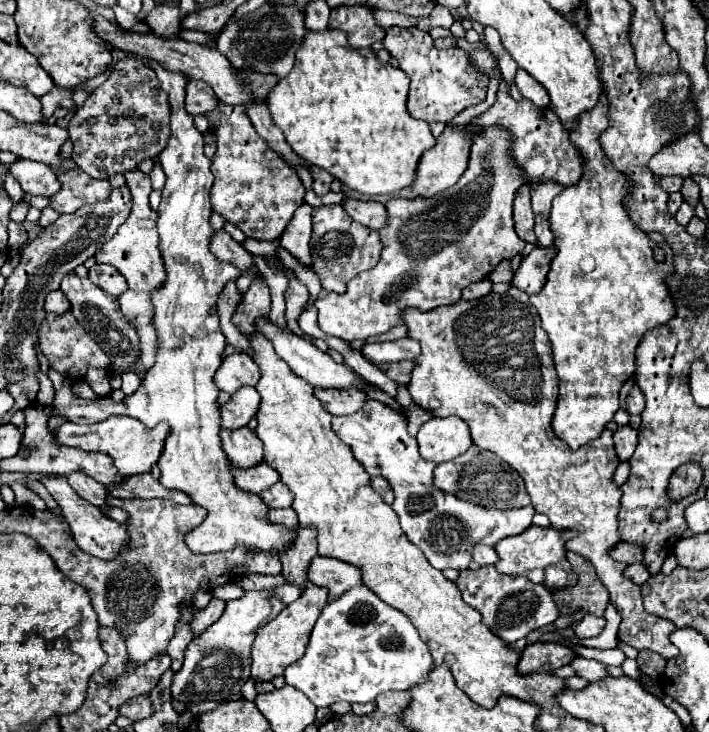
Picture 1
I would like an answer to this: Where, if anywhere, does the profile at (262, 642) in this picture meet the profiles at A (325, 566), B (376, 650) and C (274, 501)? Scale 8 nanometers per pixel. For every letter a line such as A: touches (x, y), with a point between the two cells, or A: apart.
A: touches (321, 586)
B: touches (309, 639)
C: apart

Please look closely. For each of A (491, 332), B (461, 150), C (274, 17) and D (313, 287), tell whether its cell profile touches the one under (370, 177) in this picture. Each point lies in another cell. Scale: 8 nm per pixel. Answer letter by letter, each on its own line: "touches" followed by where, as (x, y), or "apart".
A: apart
B: touches (419, 161)
C: touches (295, 57)
D: apart

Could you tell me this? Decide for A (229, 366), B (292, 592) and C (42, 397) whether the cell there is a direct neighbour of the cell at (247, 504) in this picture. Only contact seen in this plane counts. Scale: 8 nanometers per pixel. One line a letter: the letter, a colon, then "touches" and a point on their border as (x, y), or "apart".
A: touches (214, 376)
B: apart
C: touches (53, 388)

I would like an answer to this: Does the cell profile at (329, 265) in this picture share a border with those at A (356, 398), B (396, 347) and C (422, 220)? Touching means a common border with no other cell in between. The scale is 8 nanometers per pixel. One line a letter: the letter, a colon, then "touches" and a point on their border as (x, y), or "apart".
A: apart
B: apart
C: touches (360, 272)

